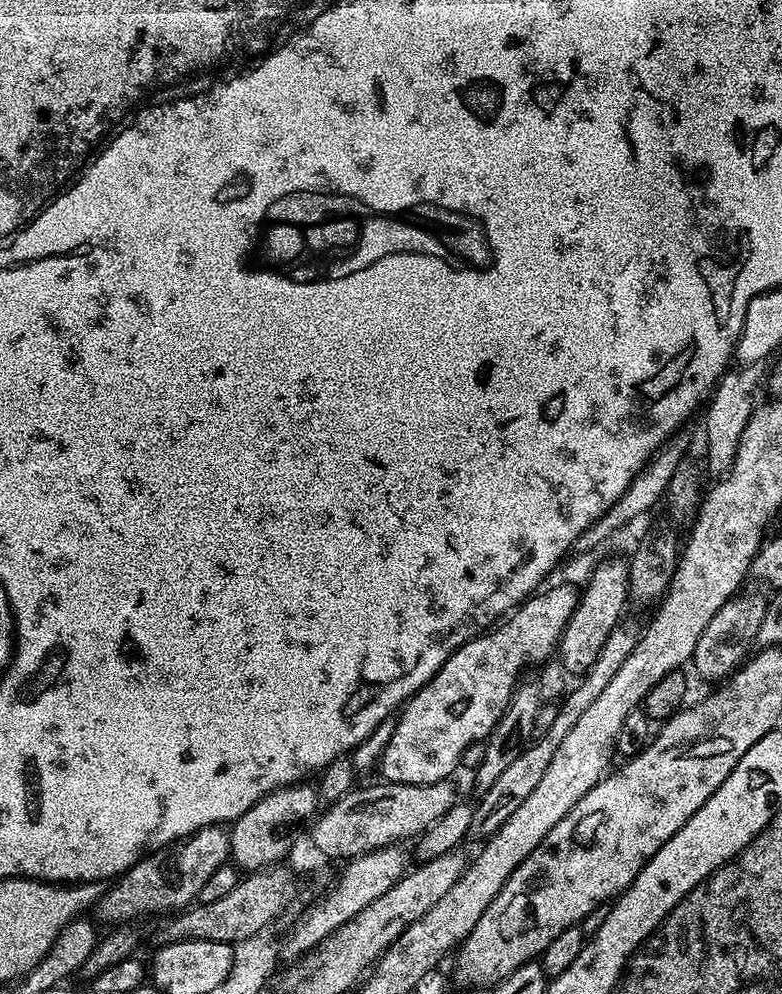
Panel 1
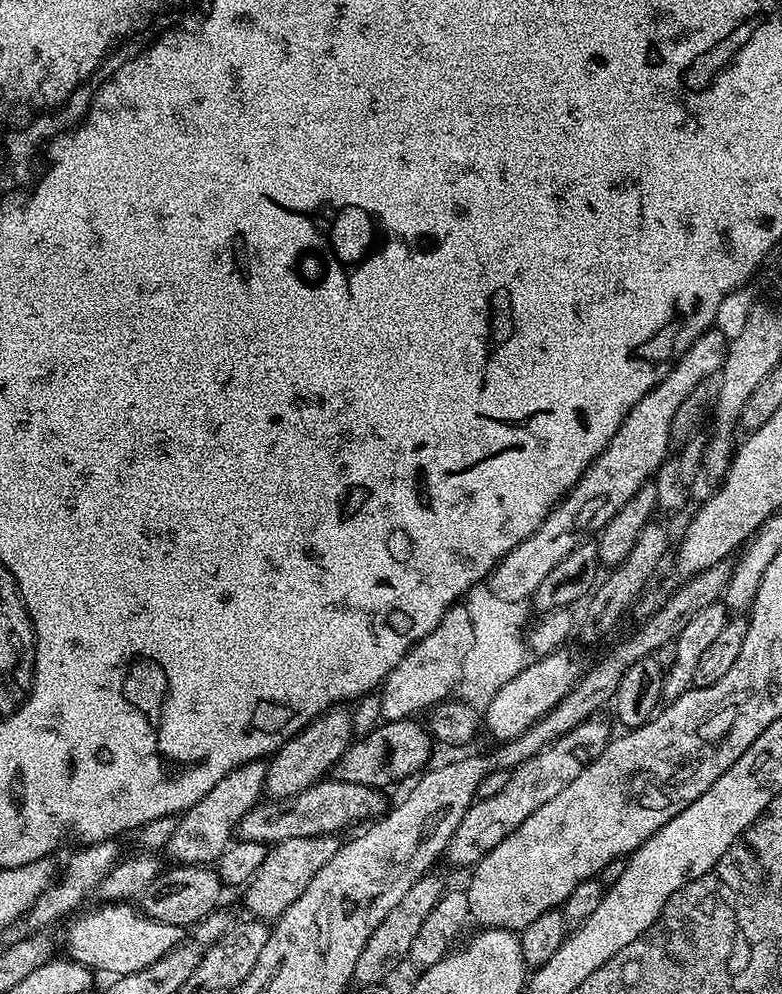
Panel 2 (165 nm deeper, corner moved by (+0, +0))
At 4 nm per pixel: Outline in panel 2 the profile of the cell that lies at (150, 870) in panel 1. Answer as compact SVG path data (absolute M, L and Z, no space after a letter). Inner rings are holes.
M258 759L226 774L226 778L222 778L222 782L218 782L210 794L203 796L193 808L180 816L178 830L174 830L174 836L167 846L167 855L172 855L177 865L215 865L228 845L233 843L240 820L246 818L251 808L261 803L267 769L267 763Z

